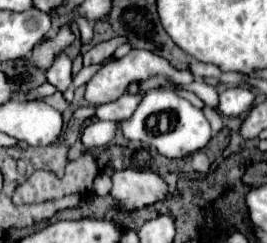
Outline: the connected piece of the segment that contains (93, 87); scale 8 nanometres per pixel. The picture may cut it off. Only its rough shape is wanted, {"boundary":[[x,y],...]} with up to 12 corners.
{"boundary":[[134,49],[104,65],[86,85],[92,105],[110,103],[132,81],[162,75],[194,81],[152,51]]}

